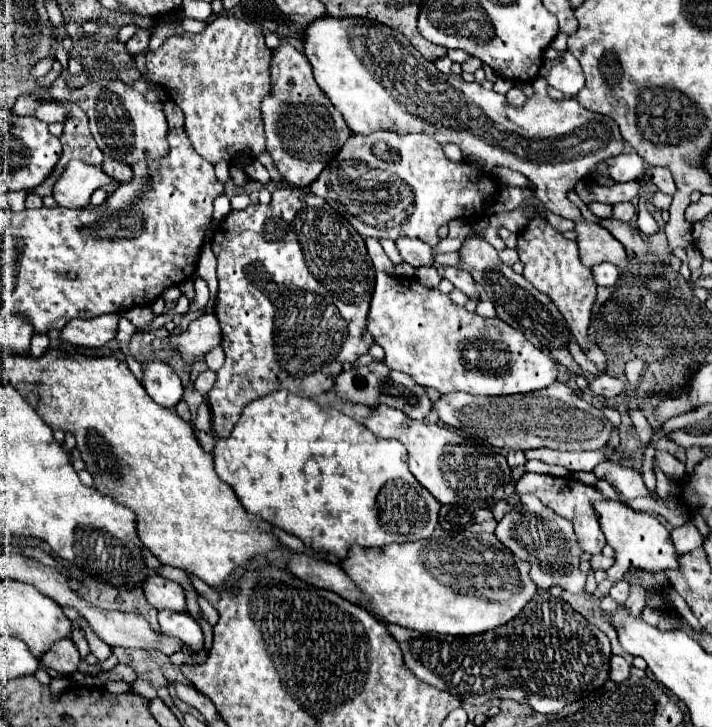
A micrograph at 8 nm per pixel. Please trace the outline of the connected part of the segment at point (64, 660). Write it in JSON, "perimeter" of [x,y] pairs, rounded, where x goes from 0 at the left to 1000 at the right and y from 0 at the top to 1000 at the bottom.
{"perimeter":[[[91,878],[86,883],[80,883],[60,905],[58,911],[69,919],[74,919],[77,924],[86,924],[86,927],[103,927],[111,922],[111,911],[114,911],[114,902],[105,891],[105,886],[100,883],[100,878]]]}

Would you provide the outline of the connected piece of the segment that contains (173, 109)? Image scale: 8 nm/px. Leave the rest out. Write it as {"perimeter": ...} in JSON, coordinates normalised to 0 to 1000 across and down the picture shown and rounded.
{"perimeter":[[[235,138],[232,140],[232,160],[235,160],[235,168],[237,168],[237,176],[249,176],[249,173],[257,173],[257,154],[254,149],[243,140],[243,138]]]}

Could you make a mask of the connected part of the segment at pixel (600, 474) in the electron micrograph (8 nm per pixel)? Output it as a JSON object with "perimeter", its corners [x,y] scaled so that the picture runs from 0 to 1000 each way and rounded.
{"perimeter":[[[844,635],[833,649],[838,657],[853,657],[853,663],[858,663],[883,688],[889,688],[895,682],[917,685],[917,680],[906,671],[902,655],[895,646],[878,644],[864,635]]]}

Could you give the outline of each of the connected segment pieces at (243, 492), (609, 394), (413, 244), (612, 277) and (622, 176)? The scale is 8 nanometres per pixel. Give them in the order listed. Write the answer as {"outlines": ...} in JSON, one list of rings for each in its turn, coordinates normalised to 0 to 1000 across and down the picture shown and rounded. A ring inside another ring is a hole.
{"outlines":[[[[389,536],[344,558],[322,602],[308,602],[299,619],[302,646],[333,680],[341,699],[383,724],[417,737],[428,751],[485,768],[496,748],[521,754],[549,746],[583,746],[603,740],[614,724],[619,693],[594,671],[572,644],[569,613],[558,605],[529,602],[510,583],[434,547]],[[541,669],[538,704],[529,682]]],[[[855,514],[838,517],[827,531],[838,545],[847,545],[847,547],[864,547],[864,545],[872,545],[883,536],[881,528],[872,520],[864,520],[864,517],[855,517]]],[[[586,327],[555,330],[566,358],[577,366],[608,366],[608,341]]],[[[853,360],[833,366],[830,374],[833,374],[833,382],[836,382],[836,388],[838,388],[841,393],[861,393],[861,391],[867,391],[867,385],[869,385],[867,369],[864,369],[861,363],[853,363]]],[[[892,209],[869,212],[850,220],[850,237],[861,250],[900,248],[906,239],[906,220],[900,220],[900,215],[895,215]]]]}

